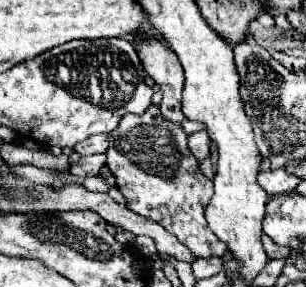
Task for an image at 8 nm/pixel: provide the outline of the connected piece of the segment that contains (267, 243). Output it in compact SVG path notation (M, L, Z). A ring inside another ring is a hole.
M263 234L263 248L265 248L265 252L267 252L269 258L283 258L285 260L289 256L289 248L283 248L283 246L273 244L271 238L267 238L265 234Z

